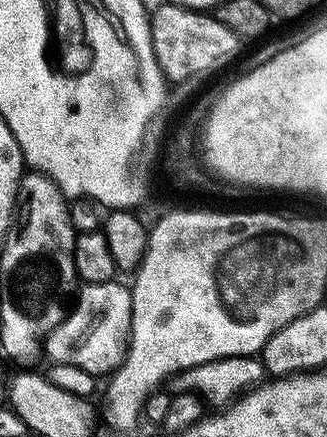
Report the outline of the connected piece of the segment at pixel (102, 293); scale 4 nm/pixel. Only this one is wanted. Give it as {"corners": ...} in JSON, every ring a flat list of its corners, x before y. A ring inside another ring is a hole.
{"corners":[[120,282,86,284,77,291,72,309,46,340,44,354,51,363,76,364,76,368,84,368,89,374,109,376,125,362,130,345,132,300,129,289]]}

